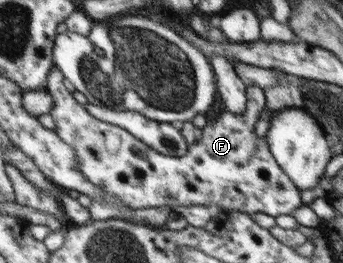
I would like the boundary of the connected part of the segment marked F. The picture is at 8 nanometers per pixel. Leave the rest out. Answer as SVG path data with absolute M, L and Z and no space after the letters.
M53 65L47 77L47 91L55 103L49 111L56 121L54 131L74 148L80 173L100 187L106 197L120 199L132 210L214 204L222 210L264 213L274 218L292 215L304 205L300 191L271 154L266 138L255 134L256 122L266 106L262 88L247 86L248 104L244 113L222 112L219 118L210 120L201 138L188 146L186 155L170 156L148 147L122 127L90 115L62 81L64 74Z

